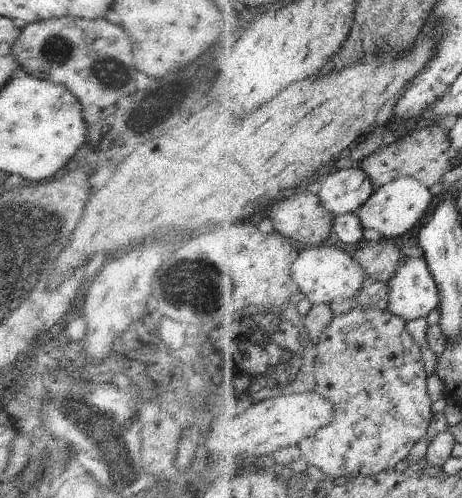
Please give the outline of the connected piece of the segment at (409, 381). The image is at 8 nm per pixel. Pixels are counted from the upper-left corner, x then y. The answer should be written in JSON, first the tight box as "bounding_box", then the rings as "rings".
{"bounding_box":[300,307,434,480],"rings":[[[358,307],[345,315],[336,315],[321,336],[316,360],[316,390],[328,397],[337,408],[332,424],[300,444],[302,457],[318,466],[334,480],[342,476],[377,475],[396,468],[405,461],[414,446],[428,434],[434,420],[434,402],[429,393],[429,375],[422,348],[408,332],[408,321],[390,310]]]}

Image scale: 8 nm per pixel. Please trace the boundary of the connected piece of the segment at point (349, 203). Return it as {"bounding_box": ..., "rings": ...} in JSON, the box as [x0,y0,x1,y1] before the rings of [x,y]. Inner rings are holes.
{"bounding_box":[317,168,376,217],"rings":[[[364,168],[339,169],[322,181],[317,193],[337,217],[356,213],[374,196],[376,186]]]}

